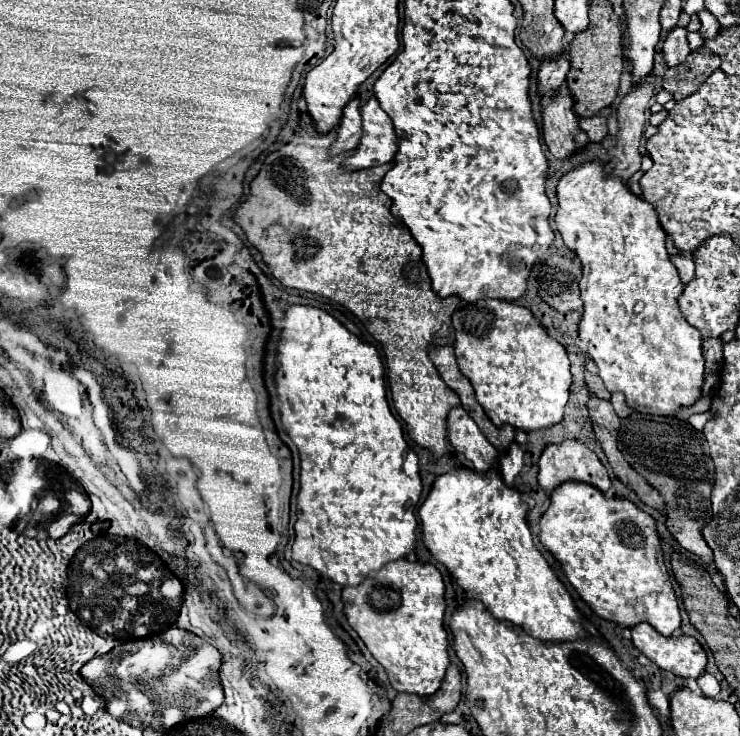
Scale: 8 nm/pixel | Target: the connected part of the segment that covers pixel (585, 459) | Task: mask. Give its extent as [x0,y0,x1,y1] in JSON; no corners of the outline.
[539,441,611,495]

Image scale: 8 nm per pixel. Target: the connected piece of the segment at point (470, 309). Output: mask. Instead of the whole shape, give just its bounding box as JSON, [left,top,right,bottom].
[451,301,571,431]

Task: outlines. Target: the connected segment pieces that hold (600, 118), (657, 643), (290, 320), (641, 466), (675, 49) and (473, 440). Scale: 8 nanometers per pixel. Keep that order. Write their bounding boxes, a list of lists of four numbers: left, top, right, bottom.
[[579,109,611,143],[631,623,707,679],[275,305,421,587],[617,413,713,565],[663,29,689,67],[447,407,499,473]]

